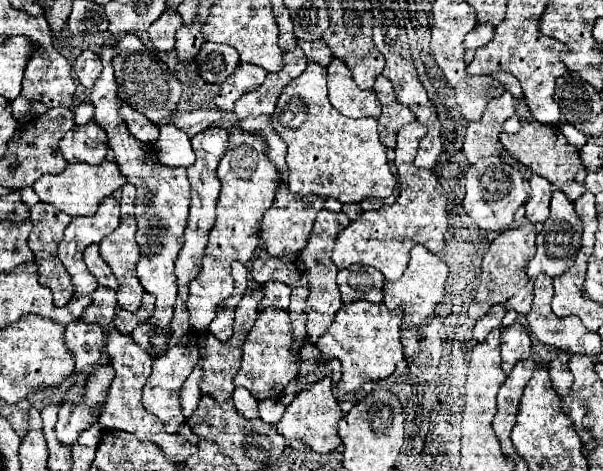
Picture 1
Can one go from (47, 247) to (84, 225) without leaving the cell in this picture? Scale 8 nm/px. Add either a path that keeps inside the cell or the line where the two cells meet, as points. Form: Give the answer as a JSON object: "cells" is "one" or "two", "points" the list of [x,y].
{"cells":"two","points":[[72,218],[71,223],[65,230],[63,239],[59,242],[57,256],[71,275],[74,295]]}

